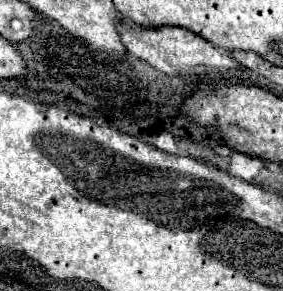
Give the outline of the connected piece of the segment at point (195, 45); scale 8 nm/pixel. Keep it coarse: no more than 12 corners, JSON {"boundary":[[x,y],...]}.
{"boundary":[[117,22],[129,52],[163,74],[233,66],[225,50],[179,28]]}

